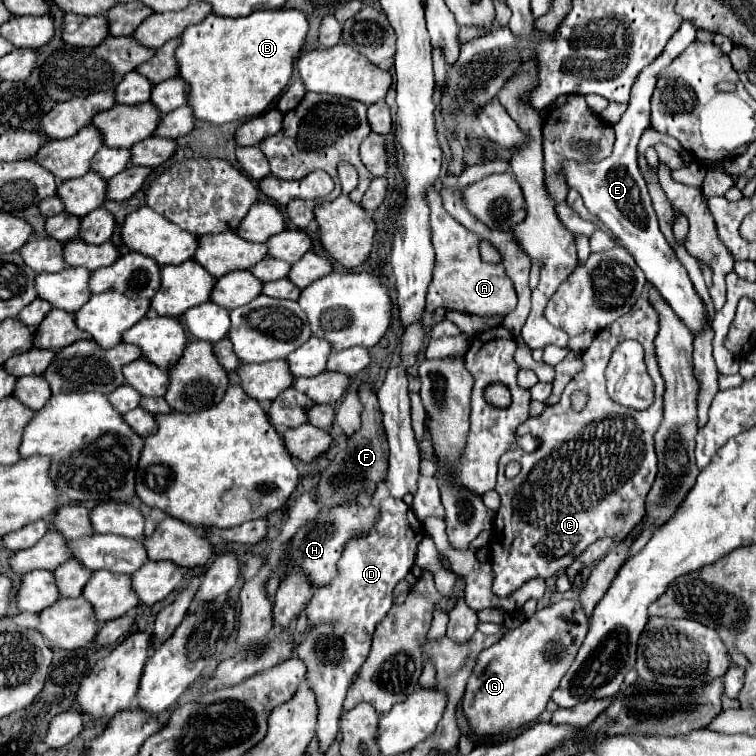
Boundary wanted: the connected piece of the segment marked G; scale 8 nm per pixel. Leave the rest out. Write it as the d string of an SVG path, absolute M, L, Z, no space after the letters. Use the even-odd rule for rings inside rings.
M561 599L541 611L535 611L535 615L531 615L525 623L511 629L505 637L501 637L489 649L481 651L481 655L477 657L475 669L469 677L463 701L461 701L463 713L471 727L471 734L483 736L483 731L490 731L486 732L484 736L498 736L504 731L525 729L531 723L535 723L539 719L539 715L545 711L545 707L551 699L551 693L555 691L555 687L559 685L559 681L563 679L563 675L575 661L575 655L577 655L585 635L587 635L587 617L585 617L579 601Z

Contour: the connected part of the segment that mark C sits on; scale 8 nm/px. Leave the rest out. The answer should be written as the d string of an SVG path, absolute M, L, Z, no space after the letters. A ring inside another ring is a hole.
M644 292L627 315L623 315L621 319L617 319L617 323L611 323L609 327L597 333L591 347L583 353L583 369L569 381L559 403L547 407L539 417L529 417L525 423L519 425L517 435L531 433L533 437L539 439L539 447L533 453L509 451L499 461L499 475L497 475L497 487L495 487L495 491L501 497L501 507L497 509L497 515L495 515L495 535L499 537L493 537L489 545L491 561L493 561L491 565L495 571L495 581L493 581L495 595L507 597L515 589L519 589L525 581L537 575L545 579L567 569L575 561L575 557L581 555L597 539L611 537L615 543L621 543L631 533L631 529L637 523L641 523L645 515L645 507L643 507L645 497L657 473L653 435L663 419L663 413L661 413L663 379L655 365L655 349L653 349L653 339L658 330L658 315L651 307L647 293ZM625 339L635 339L643 345L645 365L655 383L655 401L651 407L641 409L641 411L613 403L613 399L605 391L603 367L609 361L611 349ZM575 391L587 393L587 405L581 411L575 411L571 405L571 395ZM511 461L517 461L521 465L521 471L515 479L505 477L505 467Z

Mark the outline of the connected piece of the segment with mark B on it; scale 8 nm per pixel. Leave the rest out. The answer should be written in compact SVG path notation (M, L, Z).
M297 9L255 11L255 13L247 15L247 17L237 17L237 19L233 19L233 17L219 17L219 15L213 15L213 13L211 13L211 15L207 15L207 17L203 19L203 23L195 23L195 25L185 27L185 31L183 31L183 35L181 35L181 43L179 43L177 51L175 51L175 61L177 61L177 67L179 67L177 77L183 79L183 81L191 87L191 91L189 91L189 107L193 109L193 115L195 115L199 121L209 121L209 123L221 125L221 123L229 123L229 121L253 119L253 117L261 115L263 111L267 111L267 107L283 93L283 89L285 89L285 85L287 85L287 81L289 81L289 77L291 77L293 59L295 59L297 51L303 47L303 41L305 41L305 35L307 35L307 27L309 27L307 17L305 17L301 11L297 11Z

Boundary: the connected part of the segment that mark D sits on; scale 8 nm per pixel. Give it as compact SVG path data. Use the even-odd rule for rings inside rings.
M383 499L373 531L369 531L369 535L361 535L361 539L349 539L341 559L337 561L337 577L333 583L317 587L305 609L309 621L317 623L317 627L309 631L297 649L297 655L307 665L305 681L315 691L319 703L317 737L321 751L325 751L335 741L345 693L351 687L355 673L367 659L377 623L385 619L393 607L393 587L405 579L405 575L415 565L417 545L423 537L423 523L413 515L411 507L407 507L401 499Z

